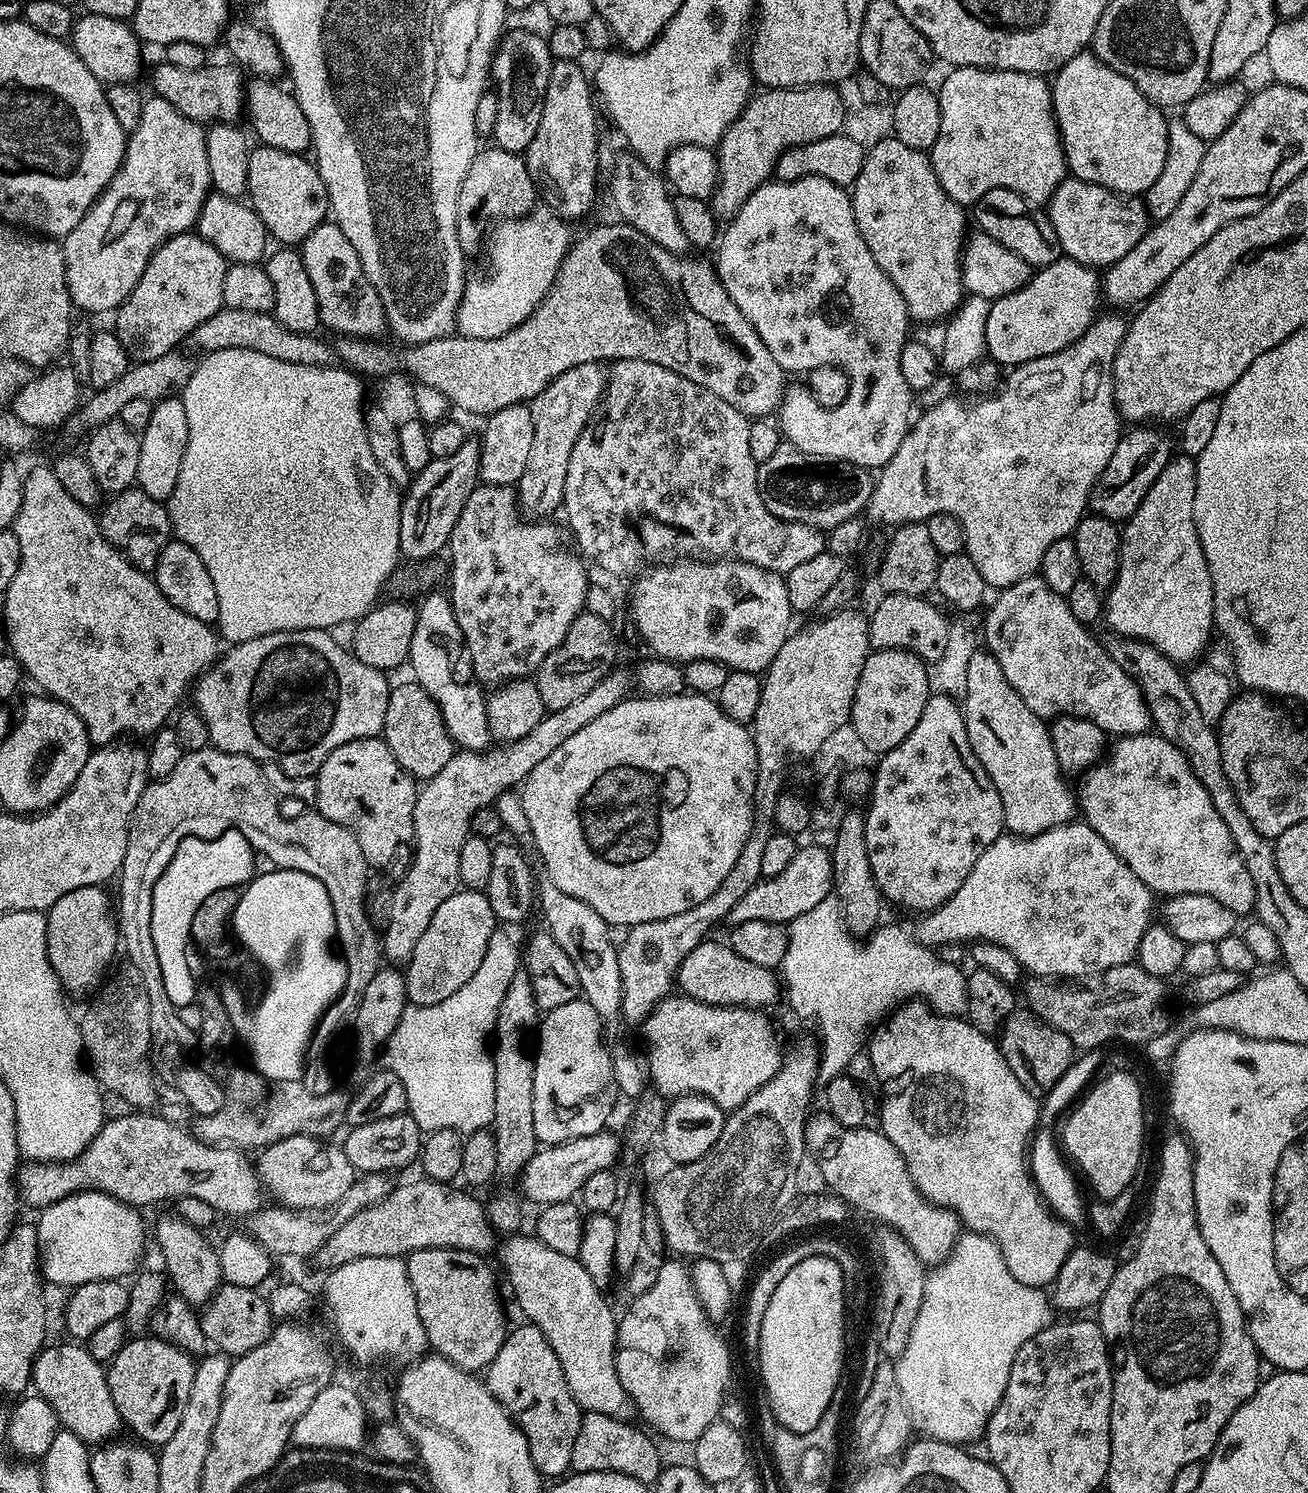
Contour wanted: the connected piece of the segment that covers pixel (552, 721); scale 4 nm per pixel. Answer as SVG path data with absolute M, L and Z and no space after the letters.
M613 670L586 694L586 698L578 698L570 706L562 710L548 712L526 734L526 738L518 738L507 746L492 746L483 752L467 750L453 751L450 762L434 774L417 791L414 802L414 849L412 865L404 872L404 877L396 884L392 892L392 901L388 904L388 925L382 928L382 956L393 965L403 965L414 954L414 946L418 946L418 938L422 938L426 926L430 926L430 918L434 918L434 910L446 902L461 887L458 874L458 853L462 851L462 842L472 830L472 819L482 806L492 804L501 793L523 785L532 771L566 738L571 738L582 730L594 718L606 714L606 710L614 710L618 702L629 699L630 676L619 670Z

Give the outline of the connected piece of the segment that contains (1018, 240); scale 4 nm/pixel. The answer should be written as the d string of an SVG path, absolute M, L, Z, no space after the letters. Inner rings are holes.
M1001 188L990 190L976 201L974 211L976 211L975 227L979 231L990 234L990 238L1002 242L1006 250L1018 254L1018 258L1022 258L1026 263L1043 266L1061 259L1058 234L1054 234L1054 226L1050 222L1047 211L1029 200L1024 200L1017 192Z

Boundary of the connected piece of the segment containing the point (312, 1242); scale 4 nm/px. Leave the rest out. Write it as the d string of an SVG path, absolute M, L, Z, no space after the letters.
M366 1172L362 1178L356 1179L346 1190L338 1202L323 1210L297 1210L295 1208L285 1208L275 1206L261 1206L256 1212L243 1217L243 1231L257 1241L268 1252L272 1258L277 1256L308 1256L315 1257L319 1248L324 1245L326 1238L342 1226L342 1222L350 1222L358 1210L366 1210L366 1206L374 1206L374 1202L382 1202L386 1194L390 1194L394 1187L394 1180L387 1172Z

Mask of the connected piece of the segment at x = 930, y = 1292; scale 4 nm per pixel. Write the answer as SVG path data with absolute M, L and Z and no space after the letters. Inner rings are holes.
M965 1231L948 1257L927 1273L914 1330L910 1330L906 1350L902 1350L895 1361L898 1390L902 1390L913 1429L947 1444L968 1446L971 1440L979 1441L988 1427L988 1419L1004 1397L1018 1350L1022 1350L1034 1334L1053 1323L1052 1315L1052 1302L1044 1288L1031 1288L1018 1282L1018 1278L1010 1274L1000 1247L990 1237Z

